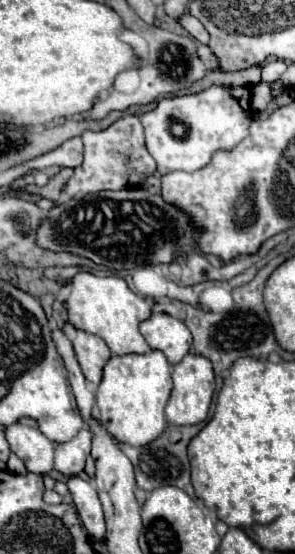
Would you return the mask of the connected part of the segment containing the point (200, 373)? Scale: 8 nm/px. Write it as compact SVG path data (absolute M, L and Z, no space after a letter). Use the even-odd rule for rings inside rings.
M187 354L175 368L173 368L173 392L165 406L165 418L171 424L199 424L207 418L209 404L213 400L215 392L215 376L213 376L213 364L197 354Z

